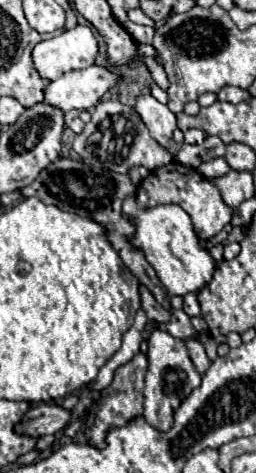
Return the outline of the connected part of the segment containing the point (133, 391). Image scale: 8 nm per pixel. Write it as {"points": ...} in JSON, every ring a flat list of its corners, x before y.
{"points":[[138,353,128,365,122,365,116,373,114,373,114,381,108,385,108,389,102,391,100,401,98,401,98,411,94,411,92,415,88,415,88,429,86,429,86,437,90,441,90,445,96,447,104,447,104,437,112,427,120,427,126,425,132,417,142,415,142,405,144,405,144,397,142,397,142,389,144,389,144,375,146,375,146,355]]}

